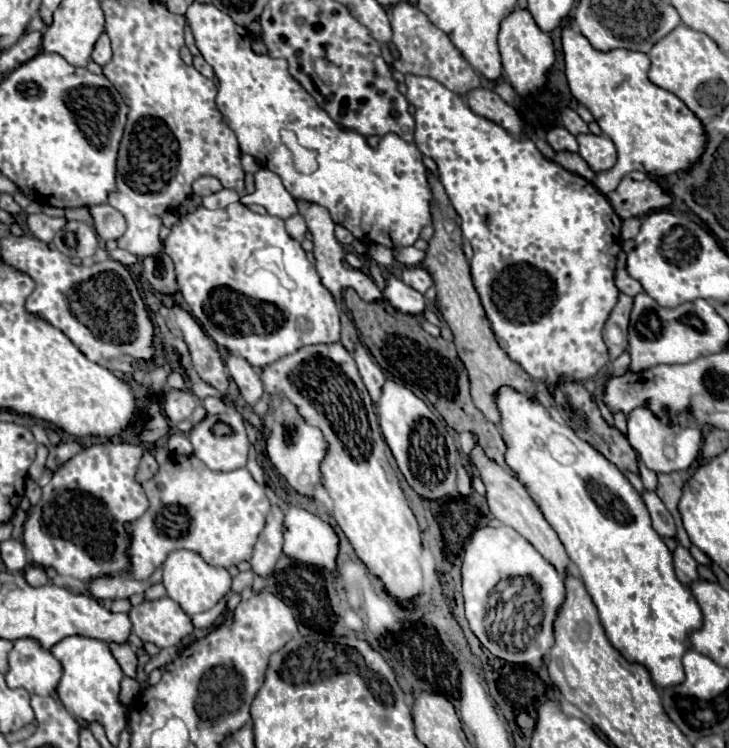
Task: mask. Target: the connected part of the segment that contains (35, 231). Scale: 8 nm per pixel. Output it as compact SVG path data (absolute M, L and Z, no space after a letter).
M36 213L36 215L28 215L28 227L30 233L42 241L42 243L50 243L54 239L54 235L66 225L64 217L48 217L44 213Z

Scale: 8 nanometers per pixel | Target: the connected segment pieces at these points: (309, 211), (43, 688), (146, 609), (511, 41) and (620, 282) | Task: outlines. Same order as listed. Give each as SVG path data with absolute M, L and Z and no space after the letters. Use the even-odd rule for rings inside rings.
M296 199L298 203L298 213L304 217L310 233L314 235L314 257L316 257L316 267L318 267L318 273L322 277L322 283L324 287L336 297L336 301L342 301L342 291L347 288L353 288L359 297L363 297L366 302L375 301L381 298L382 293L378 289L374 280L369 279L364 275L364 273L359 269L346 269L342 259L344 259L344 249L342 249L342 243L336 239L334 235L334 227L336 223L332 221L330 213L316 205L316 203L310 203L310 201L300 201ZM354 281L354 282L353 282Z
M18 639L8 657L10 671L6 673L8 687L22 687L34 695L50 695L60 677L62 665L52 657L50 651L40 649L32 639Z
M170 597L156 601L142 601L130 609L132 631L144 641L154 643L160 649L178 645L180 639L194 631L190 617Z
M516 7L512 13L508 13L502 19L500 33L498 33L498 45L500 45L504 73L520 95L536 93L546 85L546 73L554 63L554 45L552 45L552 39L548 37L548 33L544 33L536 25L536 21L532 19L528 9Z
M618 269L618 271L616 271L616 287L618 287L622 293L630 295L630 297L642 293L642 285L640 285L636 279L632 279L624 269Z

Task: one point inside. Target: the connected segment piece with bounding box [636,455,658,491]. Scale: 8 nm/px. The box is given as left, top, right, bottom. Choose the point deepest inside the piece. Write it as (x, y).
(649, 478)

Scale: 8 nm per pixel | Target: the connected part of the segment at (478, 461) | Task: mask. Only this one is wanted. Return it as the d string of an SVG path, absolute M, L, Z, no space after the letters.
M472 433L472 437L474 437L474 449L470 451L470 459L472 459L472 465L476 467L476 471L480 473L482 483L486 485L486 503L488 503L490 513L492 513L502 525L508 525L508 527L516 529L522 537L526 537L526 539L536 547L536 551L538 551L546 561L550 561L562 577L566 577L566 573L570 571L570 559L568 559L568 555L566 555L566 551L564 551L564 545L560 543L556 531L548 525L548 521L546 521L544 515L540 513L538 505L530 499L526 487L524 487L516 477L512 477L502 465L498 465L496 461L492 461L492 459L484 453L484 449L480 447L478 437L476 437L474 433Z

